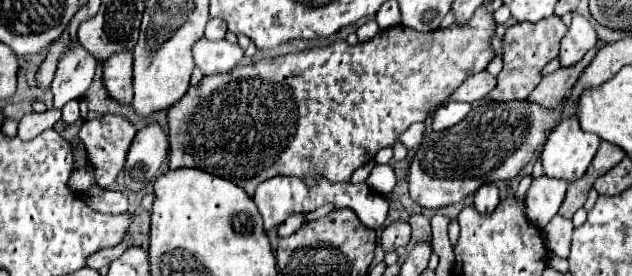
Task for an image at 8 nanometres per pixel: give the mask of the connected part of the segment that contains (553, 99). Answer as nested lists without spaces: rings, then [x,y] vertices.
[[[604,44],[594,46],[590,52],[586,52],[586,56],[578,64],[574,64],[570,68],[560,68],[560,70],[552,72],[552,74],[546,74],[542,78],[542,82],[534,88],[534,92],[528,96],[528,100],[530,102],[538,102],[538,104],[542,104],[546,108],[558,106],[562,102],[562,98],[568,96],[568,90],[576,84],[580,72],[586,68],[586,64],[592,62],[592,58],[596,56],[598,48],[602,48],[602,46]]]

